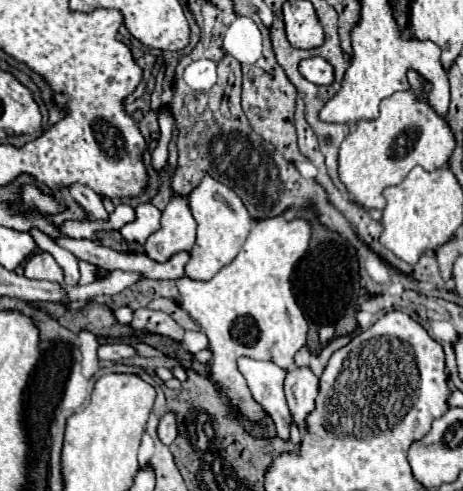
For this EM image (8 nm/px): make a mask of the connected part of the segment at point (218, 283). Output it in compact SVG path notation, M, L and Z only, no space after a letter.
M284 215L256 219L242 251L232 263L222 267L214 279L196 281L186 279L186 275L176 279L182 309L188 311L208 335L208 345L212 349L210 375L218 383L222 399L230 409L236 407L238 413L254 423L260 423L266 413L250 397L246 381L236 367L236 359L240 355L272 359L276 365L288 369L294 353L306 343L308 323L294 299L290 275L296 261L308 249L310 235L312 225L306 219L288 221Z

